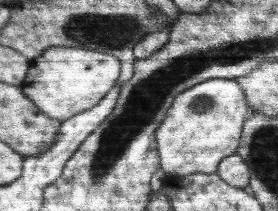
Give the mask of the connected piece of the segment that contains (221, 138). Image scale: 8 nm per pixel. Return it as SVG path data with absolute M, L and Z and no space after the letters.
M235 78L204 81L176 96L155 135L166 178L215 173L222 159L236 153L248 108L247 94Z

